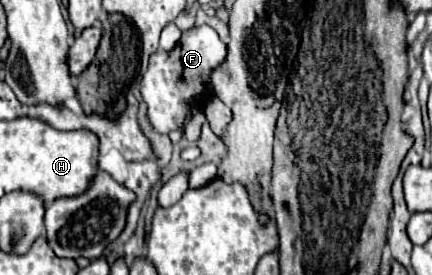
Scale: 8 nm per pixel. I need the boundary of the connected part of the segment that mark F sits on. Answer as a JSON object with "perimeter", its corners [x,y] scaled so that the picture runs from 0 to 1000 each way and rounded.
{"perimeter":[[[468,87],[444,95],[421,116],[417,145],[398,182],[361,182],[347,204],[343,255],[324,298],[324,342],[338,371],[338,422],[366,487],[389,487],[394,473],[426,473],[431,422],[454,415],[463,385],[495,349],[486,276],[495,247],[514,240],[523,218],[523,160],[505,138],[500,109]]]}

